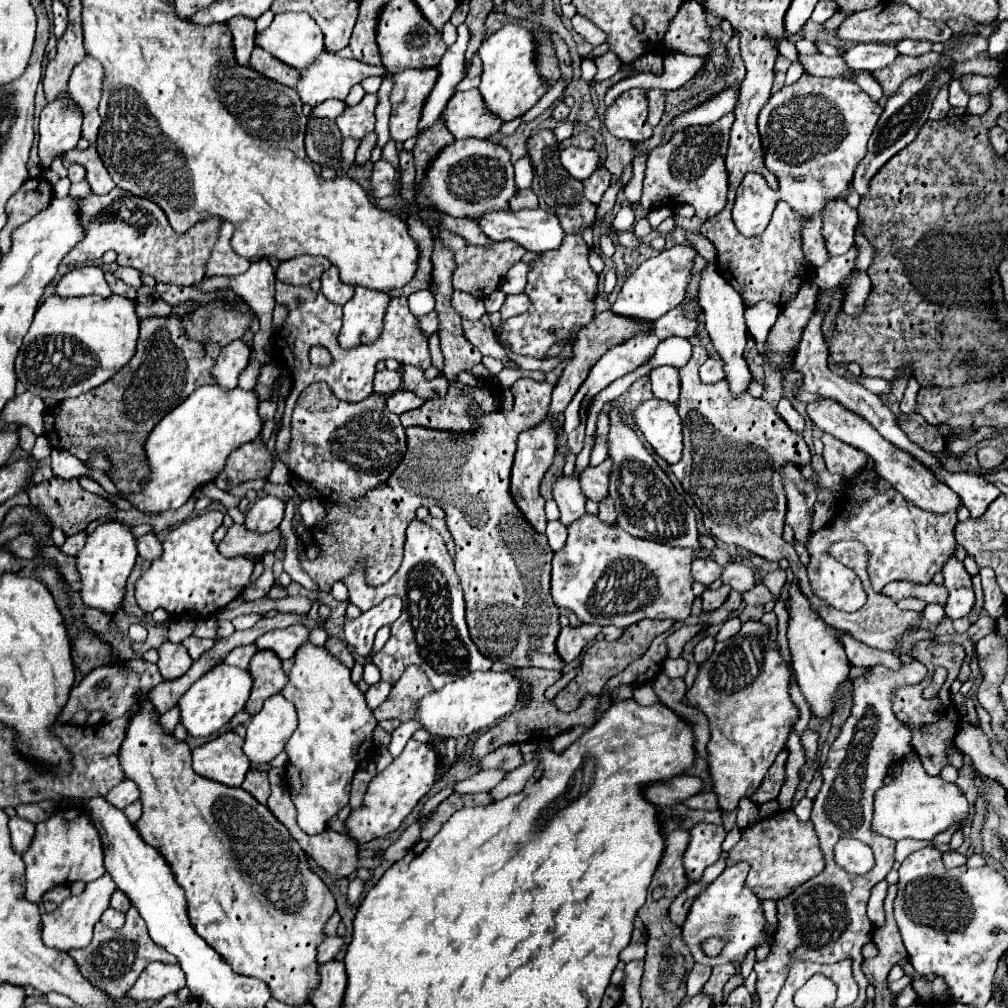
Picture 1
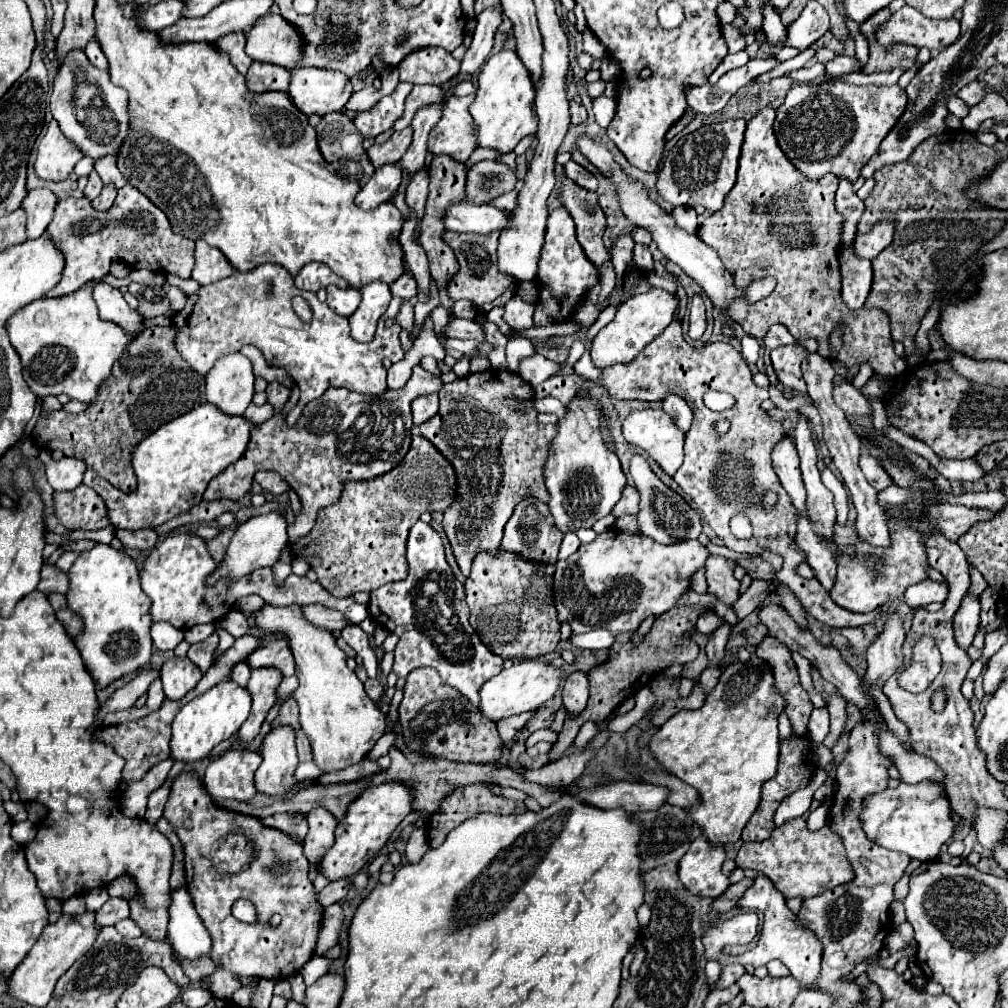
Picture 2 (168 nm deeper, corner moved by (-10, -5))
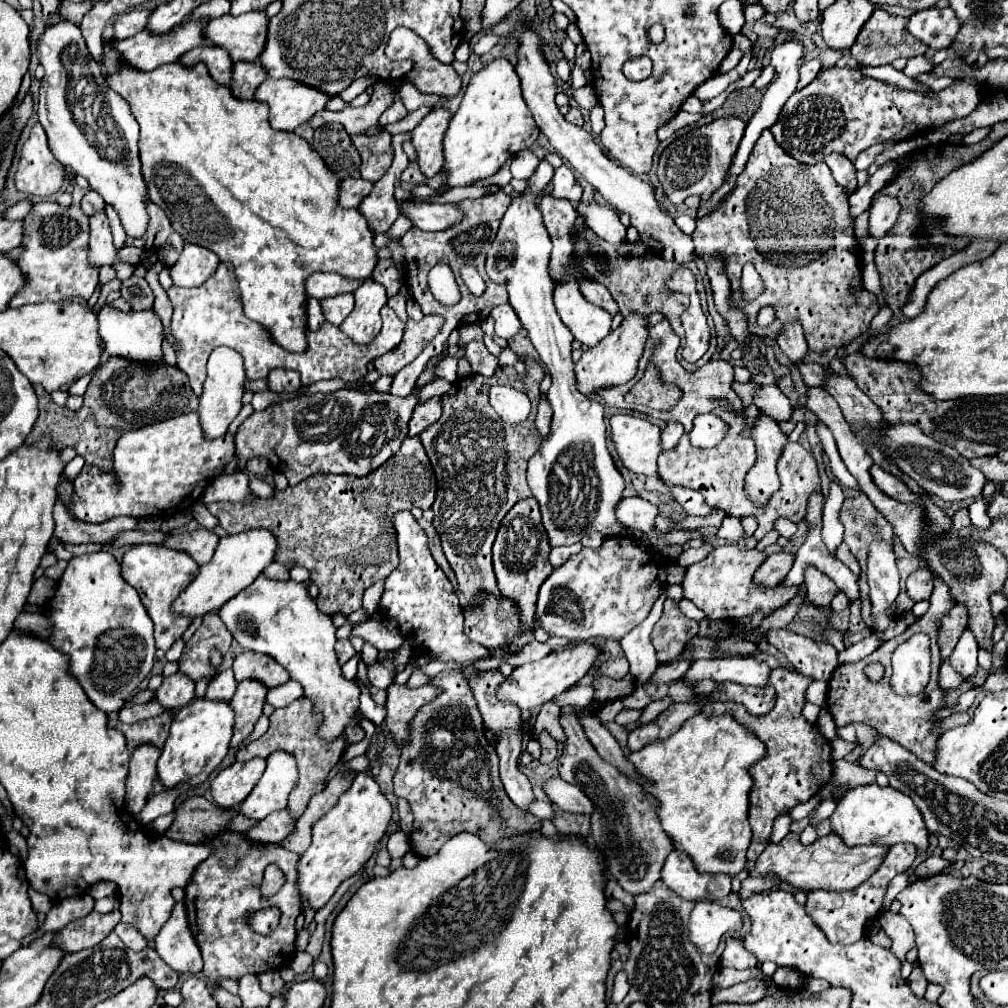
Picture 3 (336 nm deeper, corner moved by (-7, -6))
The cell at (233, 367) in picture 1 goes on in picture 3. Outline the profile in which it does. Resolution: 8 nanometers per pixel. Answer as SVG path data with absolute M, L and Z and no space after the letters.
M229 347L213 349L207 363L207 379L203 383L203 395L199 397L199 409L197 409L201 417L201 427L207 437L219 437L227 433L229 423L241 411L241 397L245 393L245 381L247 377L245 377L243 357Z

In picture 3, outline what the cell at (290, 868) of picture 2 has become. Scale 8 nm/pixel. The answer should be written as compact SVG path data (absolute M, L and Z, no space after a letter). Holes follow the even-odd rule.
M223 831L201 843L211 847L211 855L195 867L191 881L185 887L185 909L191 933L203 955L203 975L207 981L217 985L221 979L239 981L247 973L259 975L287 967L297 951L295 921L301 913L301 895L297 889L299 855L287 851L279 843L255 843L235 831ZM267 863L277 863L281 867L285 885L275 897L261 899L259 883ZM267 905L279 907L281 923L269 937L263 937L251 931L243 917L247 911L257 911Z

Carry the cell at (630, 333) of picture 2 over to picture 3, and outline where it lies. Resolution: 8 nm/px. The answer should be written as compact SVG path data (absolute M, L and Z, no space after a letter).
M631 313L627 315L619 327L611 329L611 333L599 341L595 347L589 347L581 359L575 363L575 375L577 375L577 387L583 395L593 393L599 387L609 387L609 385L623 385L627 383L635 371L637 363L643 355L645 343L649 339L649 325L647 319L641 313Z

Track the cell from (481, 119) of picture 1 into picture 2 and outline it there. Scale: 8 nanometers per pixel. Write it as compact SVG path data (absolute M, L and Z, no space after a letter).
M472 96L448 98L442 110L442 118L432 128L428 138L428 150L434 156L446 154L456 162L464 162L476 150L472 116L468 112L468 106L472 100L474 100Z

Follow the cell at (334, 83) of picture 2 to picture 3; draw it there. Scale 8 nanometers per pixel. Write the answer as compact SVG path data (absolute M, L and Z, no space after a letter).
M267 77L257 89L255 99L269 105L271 127L293 131L295 127L309 123L313 115L325 111L325 105L331 97L295 79Z

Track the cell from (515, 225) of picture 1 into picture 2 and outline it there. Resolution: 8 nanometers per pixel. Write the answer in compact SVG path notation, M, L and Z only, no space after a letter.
M460 202L444 210L444 228L452 232L474 232L492 234L494 230L504 230L510 224L510 216L490 204L468 204Z

